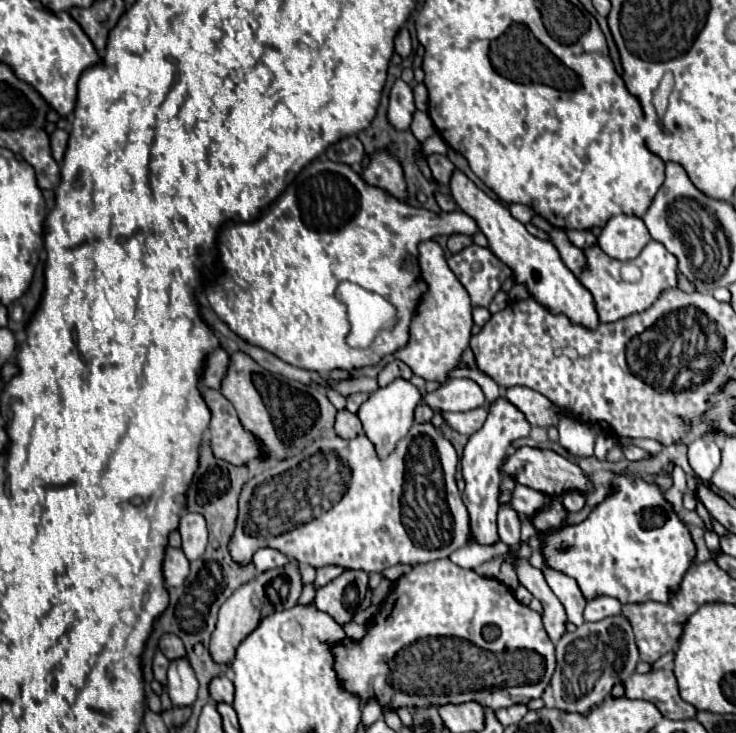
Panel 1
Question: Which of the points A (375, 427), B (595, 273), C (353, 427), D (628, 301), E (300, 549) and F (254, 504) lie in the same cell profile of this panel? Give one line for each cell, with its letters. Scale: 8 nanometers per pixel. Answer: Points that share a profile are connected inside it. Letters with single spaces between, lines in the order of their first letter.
A
B D
C
E F

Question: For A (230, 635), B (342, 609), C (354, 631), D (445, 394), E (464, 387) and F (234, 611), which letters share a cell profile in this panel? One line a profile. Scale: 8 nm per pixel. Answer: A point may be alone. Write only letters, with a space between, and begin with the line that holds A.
A F
B
C
D E

